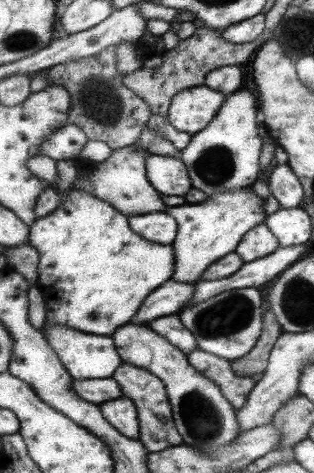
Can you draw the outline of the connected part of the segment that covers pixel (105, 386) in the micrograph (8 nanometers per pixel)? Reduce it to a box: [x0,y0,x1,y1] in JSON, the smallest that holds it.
[72,379,122,405]

